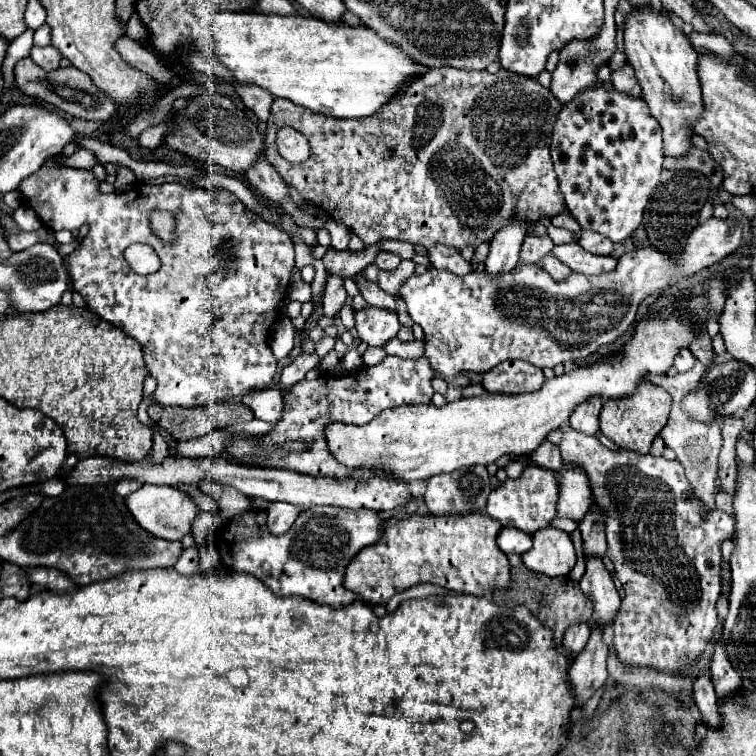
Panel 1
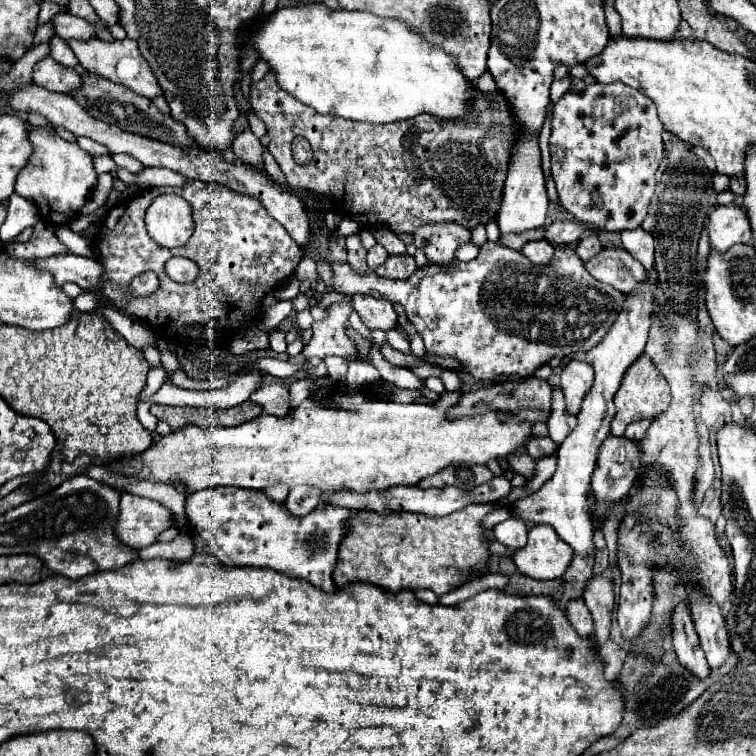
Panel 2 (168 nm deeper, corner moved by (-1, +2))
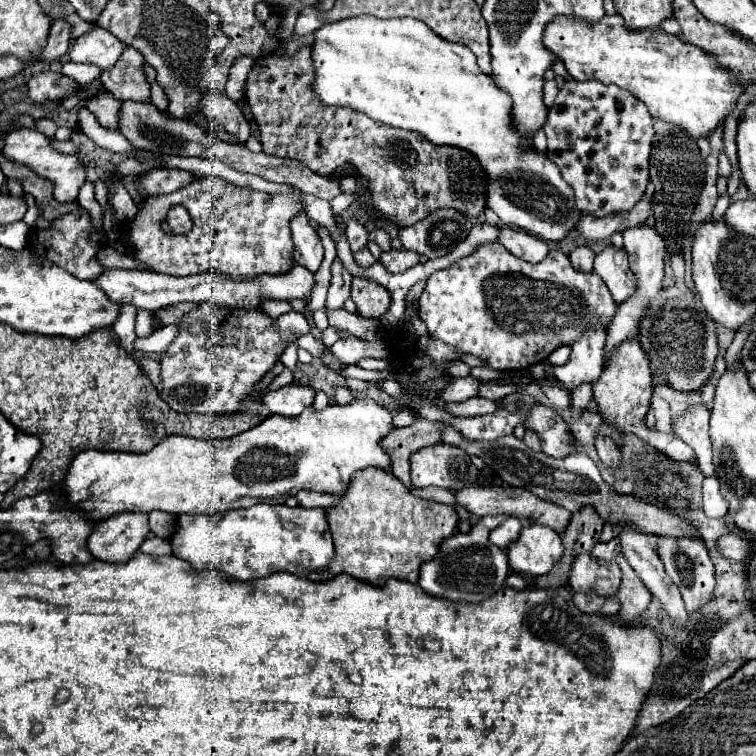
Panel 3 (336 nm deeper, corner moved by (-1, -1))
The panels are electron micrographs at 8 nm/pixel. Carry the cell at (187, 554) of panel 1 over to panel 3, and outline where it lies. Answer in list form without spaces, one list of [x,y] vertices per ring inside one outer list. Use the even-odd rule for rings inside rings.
[[[150,538],[150,540],[144,540],[144,544],[140,546],[140,552],[144,554],[150,554],[150,556],[172,556],[172,542],[170,540],[164,540],[164,538]]]

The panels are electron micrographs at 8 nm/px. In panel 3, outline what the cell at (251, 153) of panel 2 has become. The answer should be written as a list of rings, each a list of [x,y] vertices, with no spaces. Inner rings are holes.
[[[212,90],[212,94],[208,94],[202,104],[204,112],[220,122],[238,140],[238,144],[246,144],[246,140],[250,138],[250,124],[246,122],[234,100],[230,100],[226,94],[220,94],[220,90]]]

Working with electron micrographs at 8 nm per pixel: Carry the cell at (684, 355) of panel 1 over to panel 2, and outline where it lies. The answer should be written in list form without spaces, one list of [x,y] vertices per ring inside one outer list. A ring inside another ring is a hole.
[[[604,247],[592,261],[586,263],[588,273],[602,283],[612,285],[622,293],[630,293],[644,277],[644,267],[622,247]]]

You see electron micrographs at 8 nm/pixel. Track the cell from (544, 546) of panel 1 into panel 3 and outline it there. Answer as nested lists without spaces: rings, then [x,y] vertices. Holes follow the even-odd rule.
[[[530,524],[522,528],[518,542],[512,542],[506,554],[512,570],[526,576],[542,576],[560,562],[564,546],[556,530],[542,524]]]

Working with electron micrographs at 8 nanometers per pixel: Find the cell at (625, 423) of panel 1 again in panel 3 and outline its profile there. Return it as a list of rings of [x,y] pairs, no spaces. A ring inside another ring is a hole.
[[[638,340],[626,342],[624,346],[620,346],[620,354],[616,354],[616,358],[612,358],[612,362],[608,362],[608,366],[604,366],[604,372],[598,378],[596,386],[592,386],[592,390],[594,390],[594,400],[598,404],[602,420],[608,426],[612,426],[614,430],[618,430],[622,434],[636,434],[642,442],[646,442],[654,448],[662,446],[662,450],[664,450],[664,444],[666,444],[666,454],[676,460],[692,462],[696,458],[694,450],[688,444],[684,444],[680,438],[676,438],[672,434],[650,432],[644,426],[644,418],[650,408],[650,398],[654,394],[654,382],[652,382],[652,370],[648,366],[648,356],[642,350]]]

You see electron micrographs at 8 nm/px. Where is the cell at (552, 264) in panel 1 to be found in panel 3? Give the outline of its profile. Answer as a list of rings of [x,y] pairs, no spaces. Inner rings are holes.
[[[502,226],[500,238],[498,242],[502,246],[506,246],[514,256],[530,262],[530,264],[538,264],[544,260],[544,256],[548,254],[548,244],[542,238],[536,238],[528,232],[522,230],[512,230]]]

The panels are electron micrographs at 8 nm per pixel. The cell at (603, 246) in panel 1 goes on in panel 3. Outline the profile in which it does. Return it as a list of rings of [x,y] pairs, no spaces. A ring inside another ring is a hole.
[[[578,246],[572,254],[570,254],[570,260],[572,260],[572,266],[576,270],[582,270],[582,272],[592,272],[592,262],[594,262],[594,252],[592,248],[588,246]]]

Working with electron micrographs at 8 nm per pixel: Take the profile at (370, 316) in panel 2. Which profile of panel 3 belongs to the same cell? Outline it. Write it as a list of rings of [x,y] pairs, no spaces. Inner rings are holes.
[[[362,278],[352,280],[352,302],[358,308],[358,314],[364,318],[382,318],[392,304],[390,292],[376,284]]]

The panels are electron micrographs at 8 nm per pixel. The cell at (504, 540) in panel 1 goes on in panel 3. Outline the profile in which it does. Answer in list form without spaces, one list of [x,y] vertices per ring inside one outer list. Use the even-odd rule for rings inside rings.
[[[508,518],[490,532],[490,542],[496,544],[498,548],[508,548],[512,542],[518,540],[520,530],[522,530],[522,522],[518,518]]]

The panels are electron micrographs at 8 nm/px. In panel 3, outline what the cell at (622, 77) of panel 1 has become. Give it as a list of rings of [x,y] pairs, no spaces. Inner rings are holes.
[[[620,14],[606,16],[600,22],[558,18],[548,24],[544,44],[558,54],[574,80],[618,84],[640,98],[654,118],[668,122],[694,140],[710,138],[710,134],[736,110],[740,96],[746,92],[746,86],[724,68],[716,56],[694,44],[682,42],[662,28],[628,30]]]

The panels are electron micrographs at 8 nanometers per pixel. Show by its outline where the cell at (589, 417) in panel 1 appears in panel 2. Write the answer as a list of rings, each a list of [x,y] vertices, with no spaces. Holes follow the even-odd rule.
[[[570,361],[562,375],[562,391],[566,395],[566,407],[568,413],[578,415],[580,405],[584,401],[584,395],[590,391],[594,375],[592,375],[592,365],[584,363],[584,361]]]

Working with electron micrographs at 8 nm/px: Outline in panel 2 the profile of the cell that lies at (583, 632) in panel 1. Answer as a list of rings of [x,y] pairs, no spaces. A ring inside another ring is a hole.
[[[574,599],[572,603],[568,603],[566,613],[570,617],[570,623],[578,631],[578,635],[590,635],[592,633],[592,615],[590,615],[588,607],[584,605],[584,599]]]

